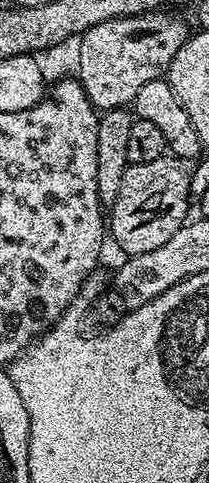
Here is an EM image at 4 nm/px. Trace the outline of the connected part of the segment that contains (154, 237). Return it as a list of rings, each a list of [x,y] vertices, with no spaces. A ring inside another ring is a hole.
[[[169,155],[156,158],[156,162],[140,162],[132,164],[124,170],[124,178],[120,182],[120,194],[116,194],[116,202],[108,208],[108,232],[114,235],[114,240],[123,248],[126,256],[148,254],[148,250],[156,250],[176,234],[182,225],[187,223],[192,212],[192,197],[190,195],[190,178],[187,169],[177,159]]]

